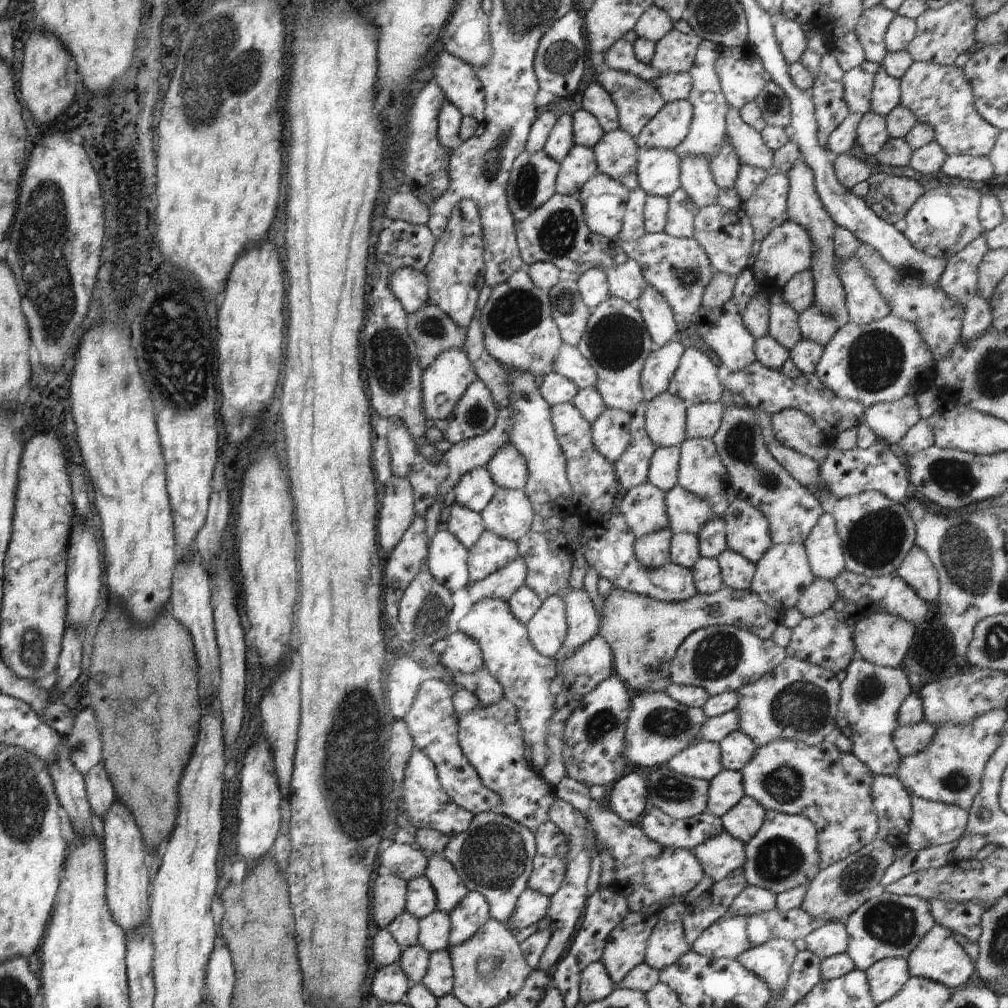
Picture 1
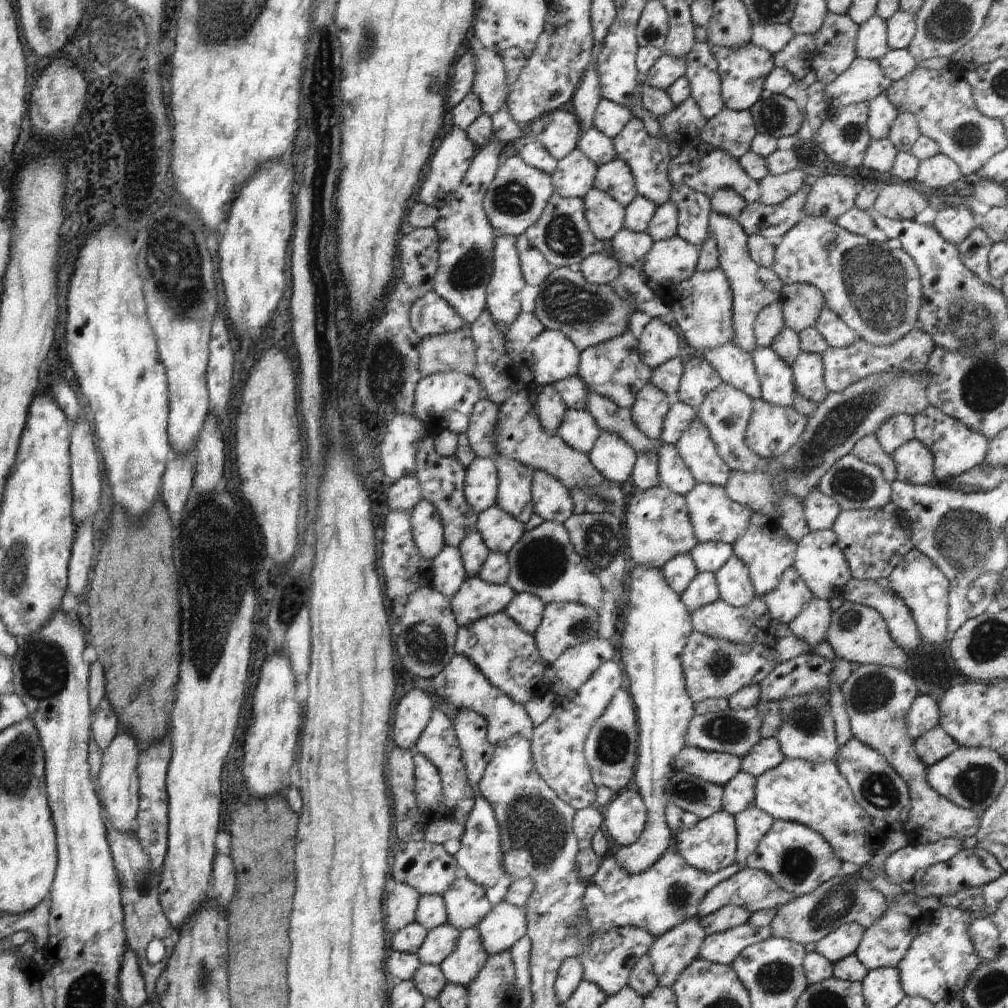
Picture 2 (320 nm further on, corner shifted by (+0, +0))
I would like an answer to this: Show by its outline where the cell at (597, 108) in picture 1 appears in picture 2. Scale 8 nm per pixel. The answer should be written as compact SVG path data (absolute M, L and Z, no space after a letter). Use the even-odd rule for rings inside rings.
M602 98L593 116L593 126L608 138L613 139L622 132L626 123L633 117L632 112L625 106Z

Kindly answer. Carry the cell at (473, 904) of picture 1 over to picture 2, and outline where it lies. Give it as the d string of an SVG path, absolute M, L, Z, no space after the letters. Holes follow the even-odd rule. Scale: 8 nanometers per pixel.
M478 928L462 929L456 948L439 967L448 982L467 988L482 970L487 957Z

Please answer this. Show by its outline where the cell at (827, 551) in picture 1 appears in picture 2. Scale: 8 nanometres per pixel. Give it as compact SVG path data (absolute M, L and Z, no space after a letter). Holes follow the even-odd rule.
M832 529L811 530L806 536L803 536L797 542L793 567L812 591L813 596L827 601L839 597L845 584L852 578L851 570L838 546L837 536Z

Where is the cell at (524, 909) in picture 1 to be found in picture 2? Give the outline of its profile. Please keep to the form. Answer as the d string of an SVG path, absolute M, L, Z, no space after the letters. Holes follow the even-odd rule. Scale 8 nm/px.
M506 902L498 903L479 922L478 931L488 956L510 951L527 934L525 911Z

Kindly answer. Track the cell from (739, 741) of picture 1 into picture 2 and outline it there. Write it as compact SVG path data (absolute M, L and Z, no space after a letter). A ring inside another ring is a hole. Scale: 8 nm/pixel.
M762 737L758 744L741 758L741 770L757 777L776 768L786 759L776 737Z

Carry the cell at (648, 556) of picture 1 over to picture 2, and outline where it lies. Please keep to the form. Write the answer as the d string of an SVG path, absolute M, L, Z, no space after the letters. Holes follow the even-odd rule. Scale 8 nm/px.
M638 565L634 566L627 574L626 590L628 591L628 606L626 614L621 614L617 634L618 654L617 659L623 667L626 676L625 688L632 697L637 714L638 750L637 763L633 776L633 787L639 792L647 808L647 819L644 830L639 839L626 848L618 850L613 857L629 875L637 875L652 868L654 863L670 848L673 847L673 832L666 822L665 808L666 785L676 773L675 762L684 748L684 735L691 718L694 718L695 706L688 696L682 668L683 648L692 634L693 626L691 616L680 600L679 594L674 592L666 582L660 569Z

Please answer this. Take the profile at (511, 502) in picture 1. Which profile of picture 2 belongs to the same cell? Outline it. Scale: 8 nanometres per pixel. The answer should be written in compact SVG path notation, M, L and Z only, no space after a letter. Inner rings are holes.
M498 505L478 514L475 528L493 553L507 553L526 532L521 522Z

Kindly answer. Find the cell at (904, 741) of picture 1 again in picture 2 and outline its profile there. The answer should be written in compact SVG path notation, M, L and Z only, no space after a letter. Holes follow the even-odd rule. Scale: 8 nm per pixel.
M940 726L913 740L913 745L918 758L926 766L936 764L959 747L959 744Z

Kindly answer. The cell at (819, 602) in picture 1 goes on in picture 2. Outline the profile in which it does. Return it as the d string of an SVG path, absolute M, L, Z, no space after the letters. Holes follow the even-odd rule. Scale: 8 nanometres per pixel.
M814 597L794 620L788 624L791 634L805 642L810 651L823 642L833 610L829 601Z

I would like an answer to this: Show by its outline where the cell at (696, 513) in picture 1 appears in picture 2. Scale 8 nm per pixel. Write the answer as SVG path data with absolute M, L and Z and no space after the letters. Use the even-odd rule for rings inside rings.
M696 483L696 486L689 493L686 493L684 498L699 543L714 541L732 545L749 527L753 510L745 504L733 501L727 495L725 487L708 483Z

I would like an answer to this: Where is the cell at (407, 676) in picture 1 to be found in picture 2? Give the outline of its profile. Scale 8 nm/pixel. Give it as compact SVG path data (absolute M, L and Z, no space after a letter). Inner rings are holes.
M410 690L398 702L392 722L392 738L396 747L414 752L422 731L430 722L433 704L430 696L422 690Z

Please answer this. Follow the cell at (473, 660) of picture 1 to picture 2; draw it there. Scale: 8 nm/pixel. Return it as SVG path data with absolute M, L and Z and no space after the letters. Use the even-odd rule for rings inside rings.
M454 655L440 674L434 677L434 692L448 704L454 704L455 708L470 709L481 714L488 723L487 739L491 745L501 743L510 737L524 737L530 742L533 739L534 725L530 720L524 705L514 702L501 690L498 690L478 670L478 667L464 655Z

